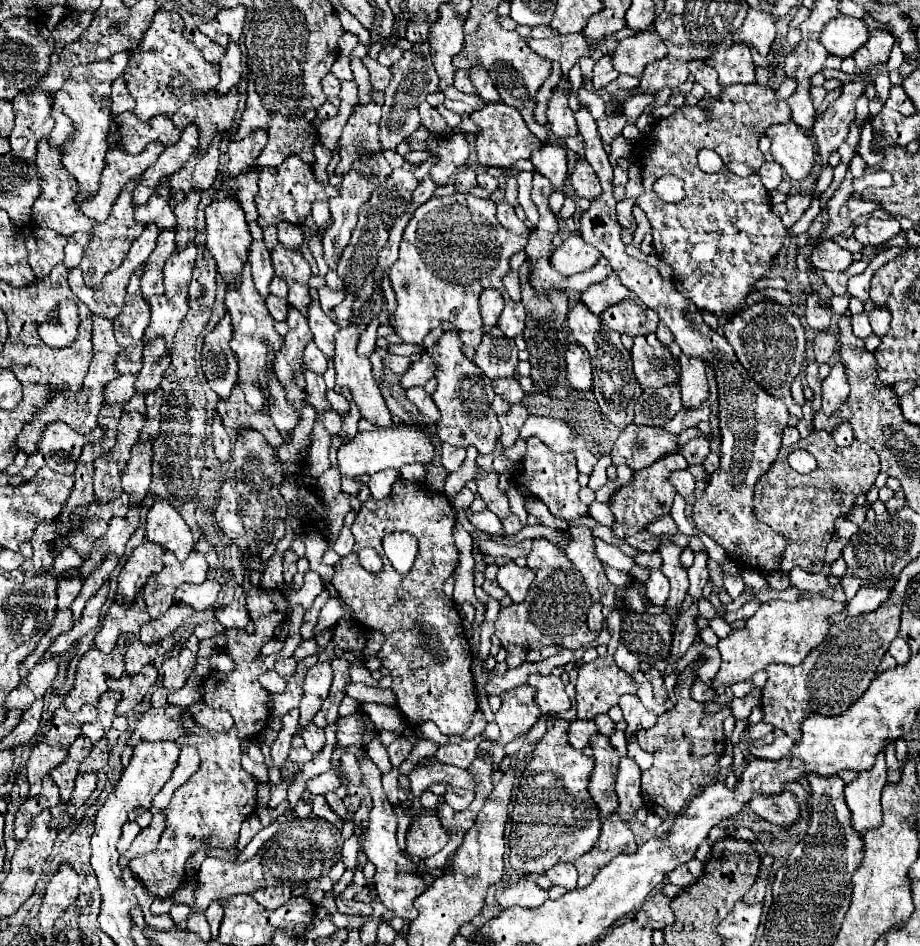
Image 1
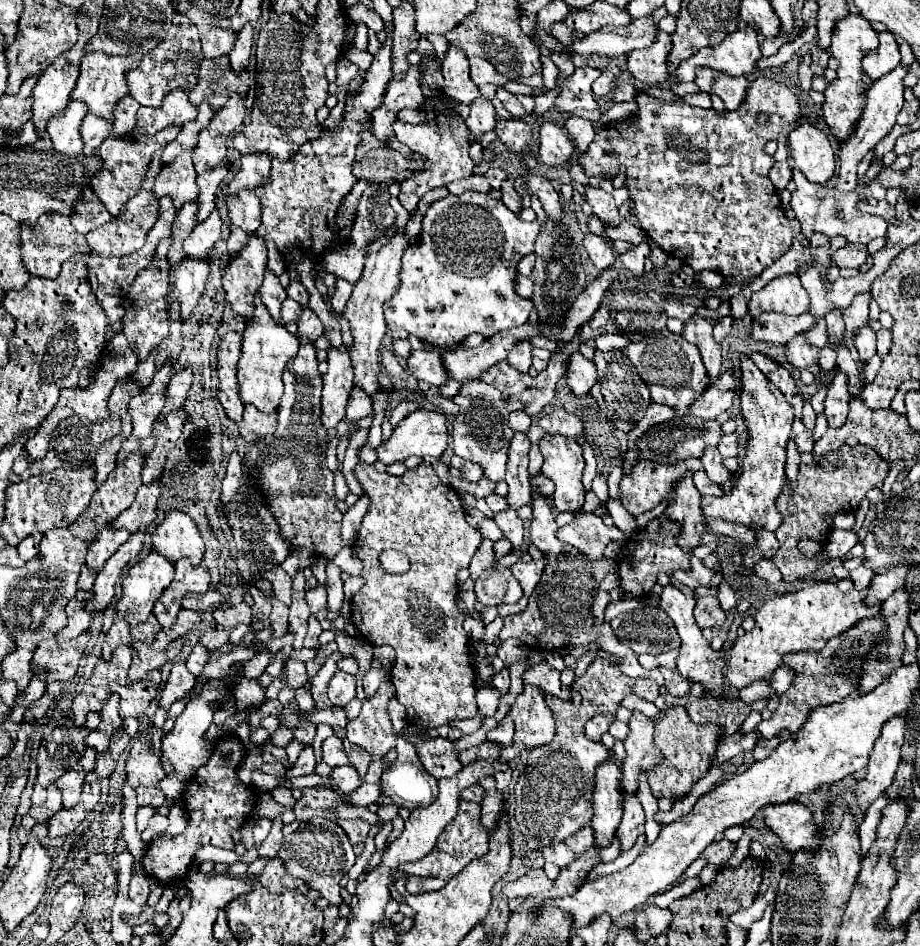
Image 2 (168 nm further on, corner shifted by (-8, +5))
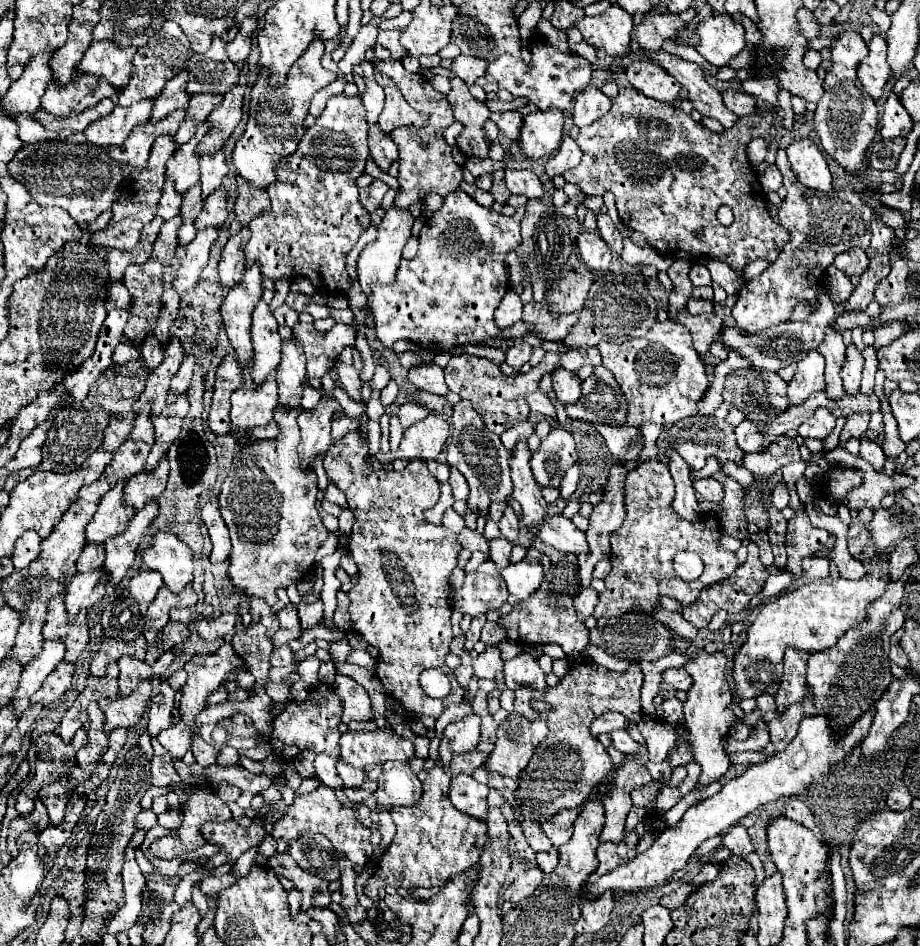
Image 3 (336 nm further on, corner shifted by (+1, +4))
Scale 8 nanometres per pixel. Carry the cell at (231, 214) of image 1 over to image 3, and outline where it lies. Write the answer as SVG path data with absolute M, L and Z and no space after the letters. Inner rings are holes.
M254 262L244 270L238 286L230 288L220 308L226 334L238 354L236 360L240 362L240 366L248 366L254 356L252 340L250 340L250 322L252 322L250 316L260 296L262 296L260 268L258 268L258 262Z

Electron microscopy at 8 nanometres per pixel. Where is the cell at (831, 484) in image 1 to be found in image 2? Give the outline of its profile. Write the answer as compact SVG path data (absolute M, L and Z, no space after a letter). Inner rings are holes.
M843 445L839 451L833 451L831 455L825 455L819 465L815 465L815 459L811 453L805 453L801 457L799 465L799 477L797 477L797 489L791 491L787 485L777 497L777 511L783 517L783 525L775 531L779 539L779 551L775 553L773 561L777 569L783 573L783 581L793 583L803 577L809 577L817 567L823 563L817 561L817 557L803 557L797 549L799 537L811 537L821 539L831 533L833 515L839 511L855 511L865 497L865 493L887 477L887 463L867 445L849 447Z

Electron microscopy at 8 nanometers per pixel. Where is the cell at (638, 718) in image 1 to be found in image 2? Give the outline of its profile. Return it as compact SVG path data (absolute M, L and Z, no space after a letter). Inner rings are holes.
M633 711L633 717L629 721L631 727L631 735L625 739L625 751L627 757L621 765L621 787L627 795L635 795L637 793L637 777L641 771L649 771L653 765L659 765L663 759L663 753L655 747L653 743L653 721L649 717L645 717L639 711Z

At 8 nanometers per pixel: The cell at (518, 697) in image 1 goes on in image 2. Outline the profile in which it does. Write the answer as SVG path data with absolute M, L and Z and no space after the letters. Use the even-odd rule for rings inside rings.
M527 687L515 699L509 715L515 721L515 739L513 739L513 755L499 755L501 763L509 763L523 749L535 749L551 743L555 735L555 721L545 705L543 691L537 687Z

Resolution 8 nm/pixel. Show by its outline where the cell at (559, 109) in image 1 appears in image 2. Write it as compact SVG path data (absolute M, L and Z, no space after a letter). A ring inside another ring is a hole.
M569 117L567 123L565 123L565 129L567 133L571 135L571 139L575 141L575 147L579 153L585 153L593 135L595 135L595 129L593 129L593 123L587 121L587 119L579 119L579 117Z

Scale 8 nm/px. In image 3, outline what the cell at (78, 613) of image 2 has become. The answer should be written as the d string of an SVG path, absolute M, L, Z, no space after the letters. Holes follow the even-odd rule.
M102 568L88 572L88 574L76 574L72 582L66 588L66 612L70 618L78 614L80 610L90 610L96 602L104 596L104 582L102 582Z

